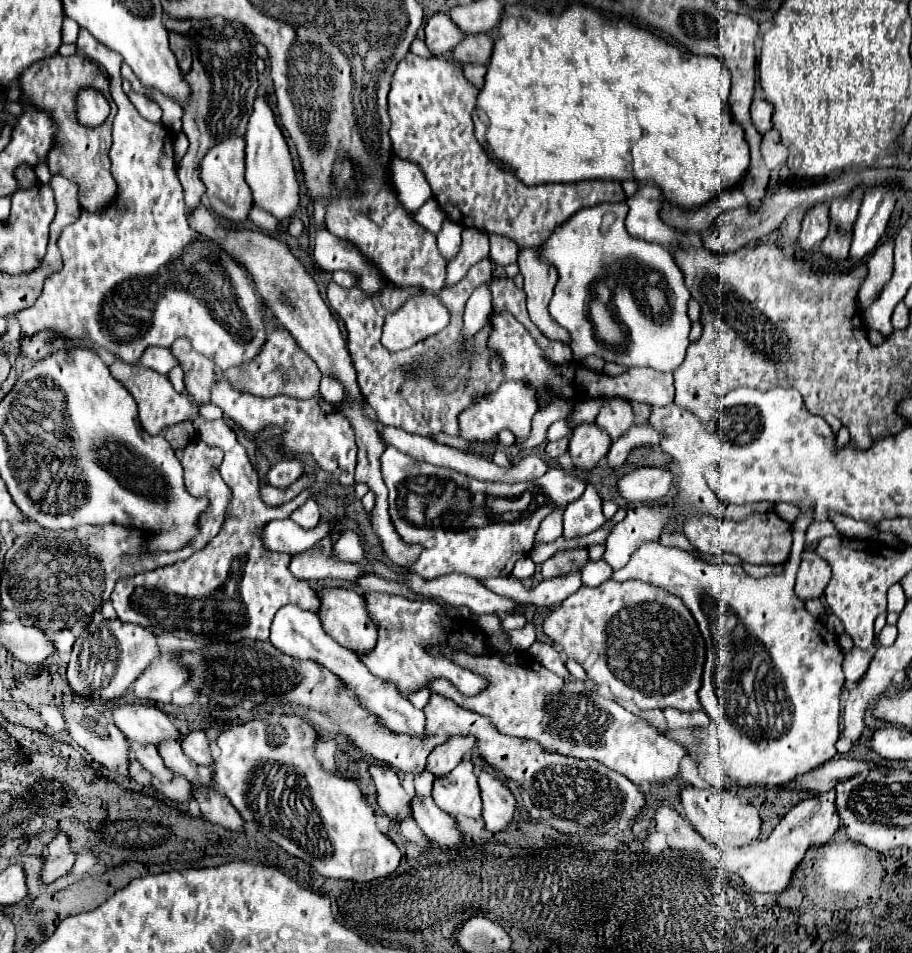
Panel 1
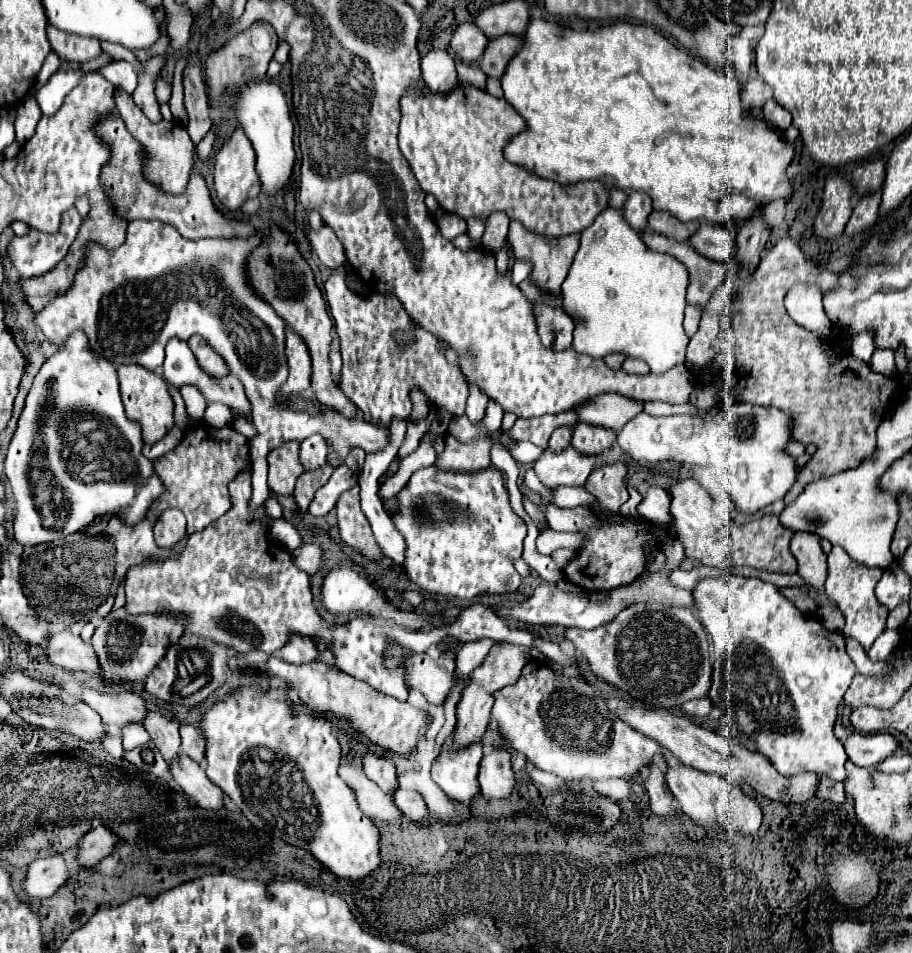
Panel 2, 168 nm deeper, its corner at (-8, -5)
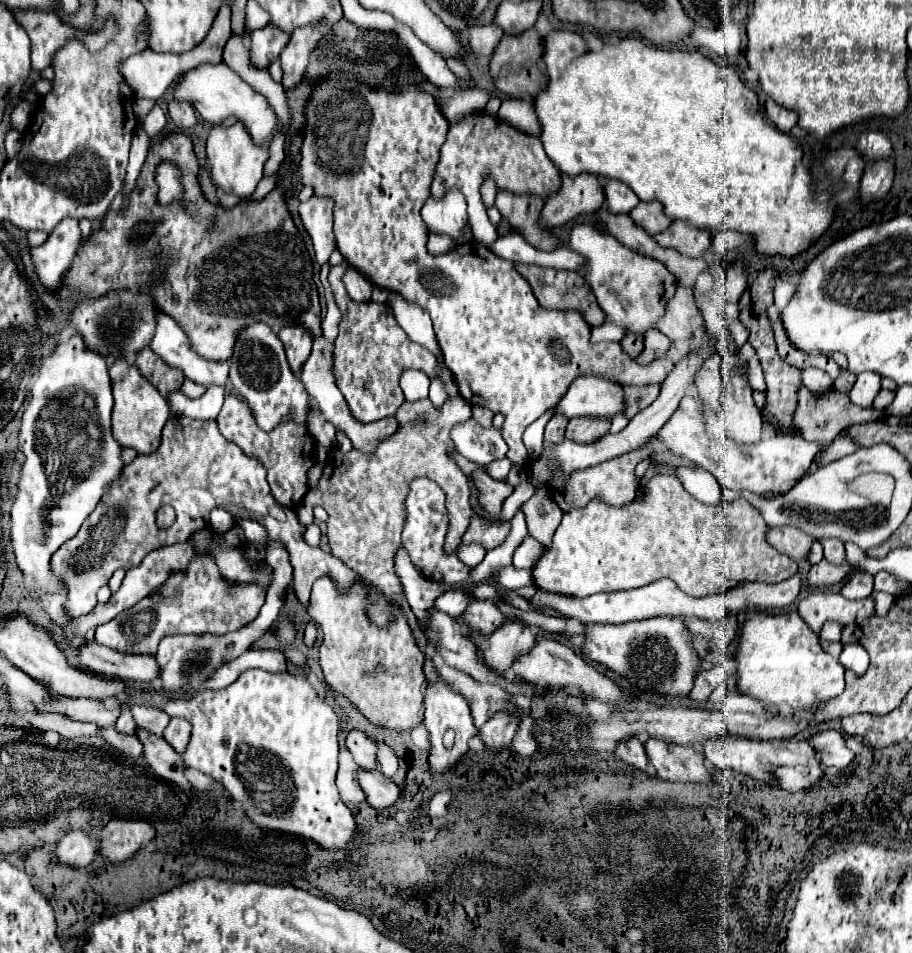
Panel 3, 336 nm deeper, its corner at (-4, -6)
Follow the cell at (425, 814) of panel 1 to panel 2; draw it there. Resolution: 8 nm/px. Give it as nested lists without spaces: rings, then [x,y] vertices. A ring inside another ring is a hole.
[[[396,788],[392,792],[392,798],[394,798],[394,804],[396,808],[408,816],[410,820],[414,822],[422,822],[428,814],[428,808],[426,808],[426,802],[424,798],[418,794],[418,792],[412,792],[412,790],[404,790],[404,788]]]

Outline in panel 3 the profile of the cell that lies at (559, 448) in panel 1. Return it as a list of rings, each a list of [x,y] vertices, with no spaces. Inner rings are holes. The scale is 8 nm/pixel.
[[[554,415],[548,425],[546,425],[546,433],[544,433],[544,441],[546,443],[562,443],[564,441],[564,431],[566,431],[568,419],[564,415]]]

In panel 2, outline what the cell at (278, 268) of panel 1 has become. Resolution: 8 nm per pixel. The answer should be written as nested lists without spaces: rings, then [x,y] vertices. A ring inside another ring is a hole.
[[[114,114],[114,118],[110,118],[110,122],[102,122],[102,126],[98,126],[98,130],[102,130],[102,138],[106,138],[106,142],[110,142],[110,148],[114,150],[114,158],[110,160],[110,166],[106,166],[106,174],[102,174],[102,182],[106,182],[104,194],[108,196],[108,200],[112,202],[112,206],[116,208],[116,212],[122,218],[160,220],[164,224],[172,224],[190,240],[234,238],[234,236],[254,234],[252,224],[248,224],[244,220],[230,220],[222,212],[218,212],[218,208],[212,202],[206,180],[198,172],[190,172],[188,186],[178,196],[164,192],[160,186],[148,182],[142,176],[142,168],[144,168],[144,160],[146,160],[144,148],[140,142],[136,142],[130,136],[130,132],[126,130],[126,126],[118,114]]]

